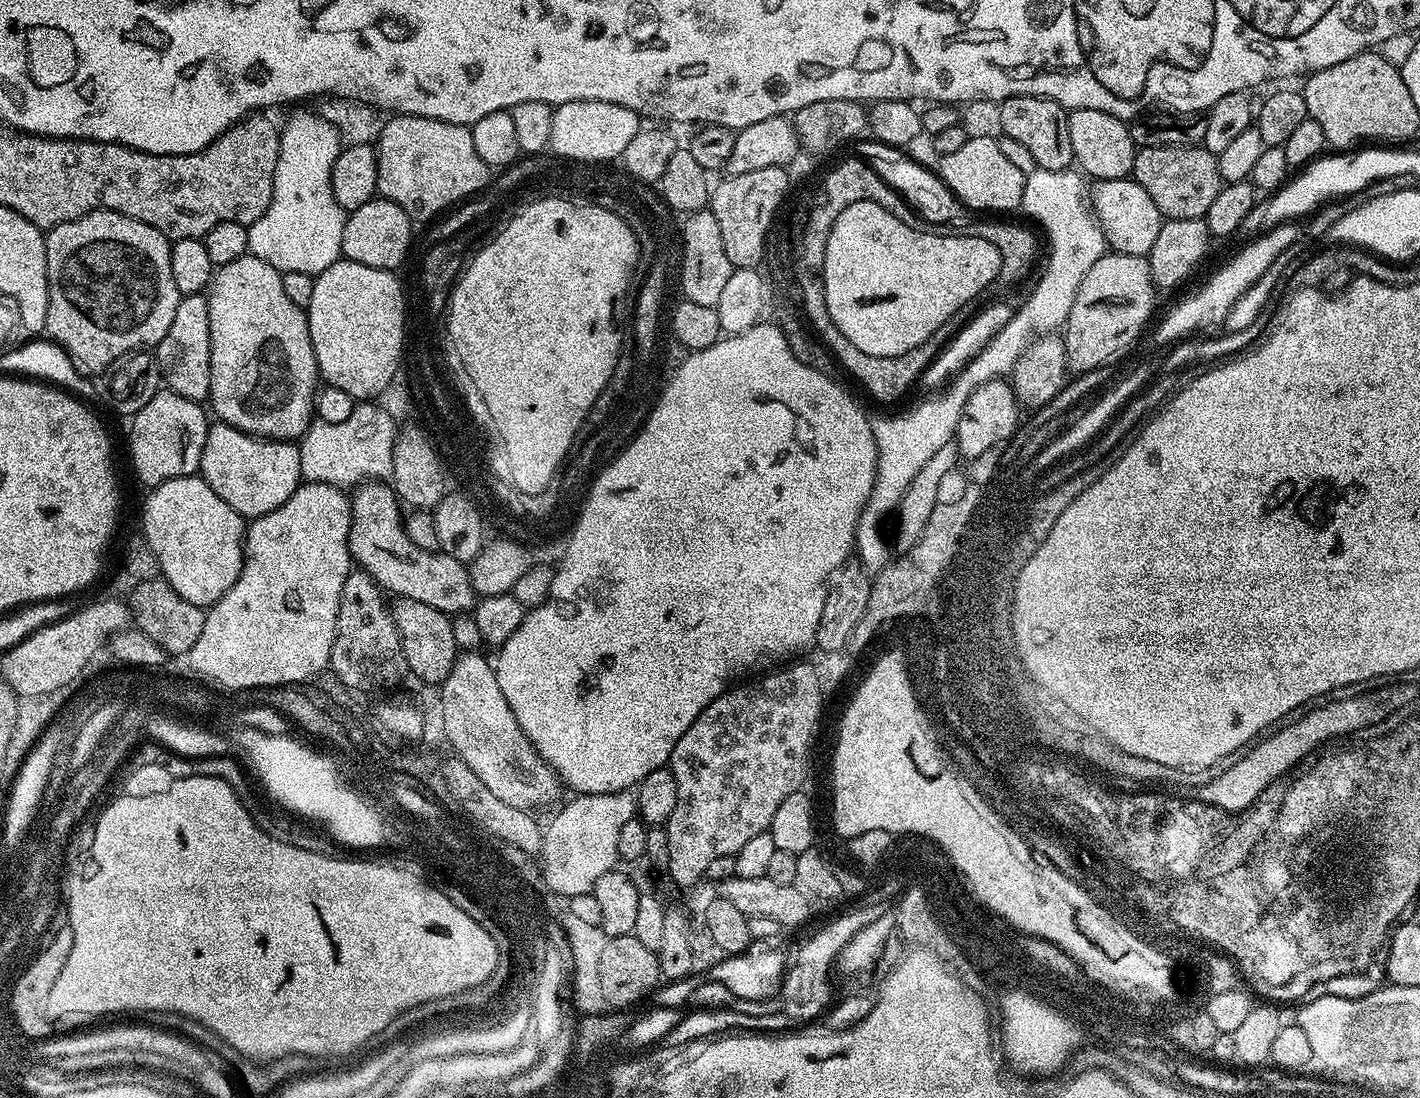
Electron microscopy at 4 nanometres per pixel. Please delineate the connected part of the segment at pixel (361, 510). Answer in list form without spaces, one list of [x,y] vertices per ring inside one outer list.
[[[365,482],[350,496],[352,525],[349,527],[348,549],[353,561],[369,572],[385,593],[396,598],[414,598],[426,602],[434,610],[449,614],[468,614],[478,597],[468,577],[467,567],[444,552],[427,552],[414,546],[404,529],[405,517],[400,516],[401,501],[387,483]]]

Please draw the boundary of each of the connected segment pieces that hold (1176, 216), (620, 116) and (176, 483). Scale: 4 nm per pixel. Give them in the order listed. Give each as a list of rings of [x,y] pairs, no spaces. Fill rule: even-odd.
[[[1203,146],[1141,148],[1134,158],[1130,176],[1138,182],[1138,186],[1142,186],[1142,190],[1146,190],[1146,194],[1150,194],[1161,217],[1170,220],[1199,220],[1210,210],[1222,187],[1216,157],[1217,153],[1209,152]]]
[[[593,100],[566,102],[555,105],[552,141],[561,152],[568,155],[586,157],[587,154],[591,154],[593,158],[599,158],[605,154],[612,154],[620,158],[623,157],[630,138],[634,138],[634,134],[640,131],[641,127],[641,117],[626,106]]]
[[[179,476],[155,485],[144,500],[144,541],[158,558],[160,576],[186,602],[207,610],[238,582],[244,569],[245,517],[226,506],[203,476]]]

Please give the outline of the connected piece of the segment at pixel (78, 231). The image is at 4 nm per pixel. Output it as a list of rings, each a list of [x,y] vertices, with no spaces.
[[[101,210],[47,229],[44,245],[48,271],[44,332],[48,340],[55,341],[68,352],[77,368],[88,374],[103,373],[111,369],[119,356],[155,346],[166,338],[181,294],[178,286],[174,286],[174,273],[170,270],[172,246],[163,232],[154,226],[146,226],[146,222]]]

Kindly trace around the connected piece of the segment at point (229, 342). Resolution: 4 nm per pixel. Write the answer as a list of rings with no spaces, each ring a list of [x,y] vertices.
[[[246,254],[215,269],[206,292],[210,320],[210,390],[207,403],[219,423],[229,424],[248,436],[299,441],[314,419],[318,373],[310,342],[308,313],[294,306],[282,287],[280,271],[262,258]]]

